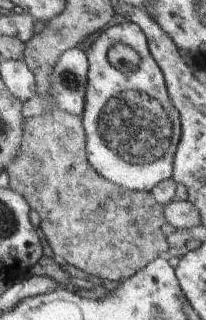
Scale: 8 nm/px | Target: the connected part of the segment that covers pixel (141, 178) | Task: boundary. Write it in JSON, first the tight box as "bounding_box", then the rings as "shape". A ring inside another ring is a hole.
{"bounding_box":[83,19,183,191],"shape":[[[117,19],[87,52],[91,66],[83,112],[87,157],[109,181],[131,191],[151,191],[162,181],[173,178],[183,121],[173,103],[164,71],[152,54],[149,38],[139,24]],[[116,43],[132,46],[142,57],[140,68],[133,75],[114,69],[109,61],[110,49]]]}

